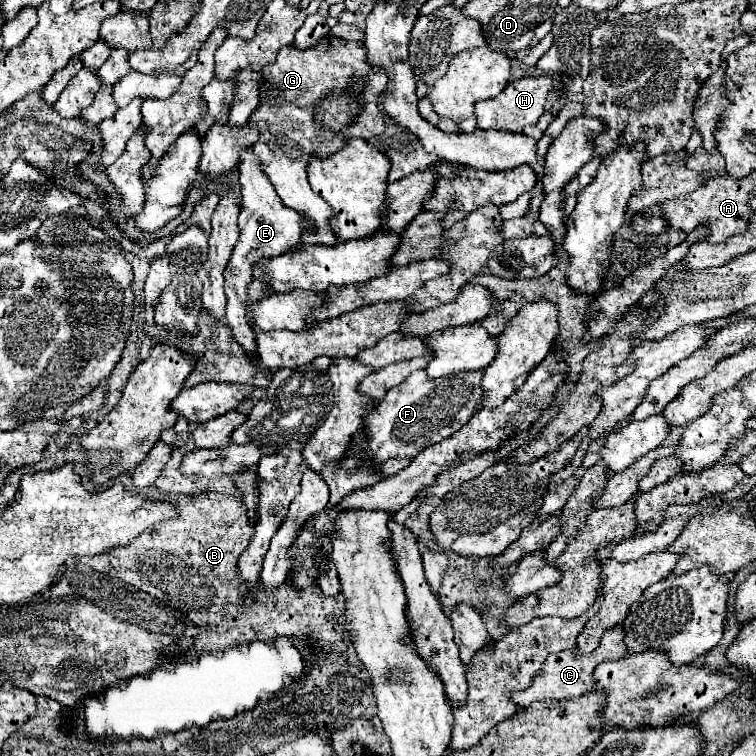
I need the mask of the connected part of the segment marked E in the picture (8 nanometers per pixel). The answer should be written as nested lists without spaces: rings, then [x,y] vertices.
[[[249,148],[243,152],[239,162],[239,174],[241,174],[241,214],[239,214],[239,228],[241,238],[237,246],[233,248],[231,260],[225,268],[225,292],[227,292],[227,308],[225,318],[227,324],[233,330],[235,340],[257,360],[253,354],[255,350],[255,332],[251,330],[251,324],[245,318],[245,304],[247,304],[247,284],[253,278],[253,264],[255,260],[261,260],[265,254],[283,254],[301,244],[301,234],[307,228],[307,218],[297,214],[293,208],[287,208],[277,192],[271,188],[271,182],[267,176],[263,176],[259,168],[259,160],[255,160],[255,152]]]

